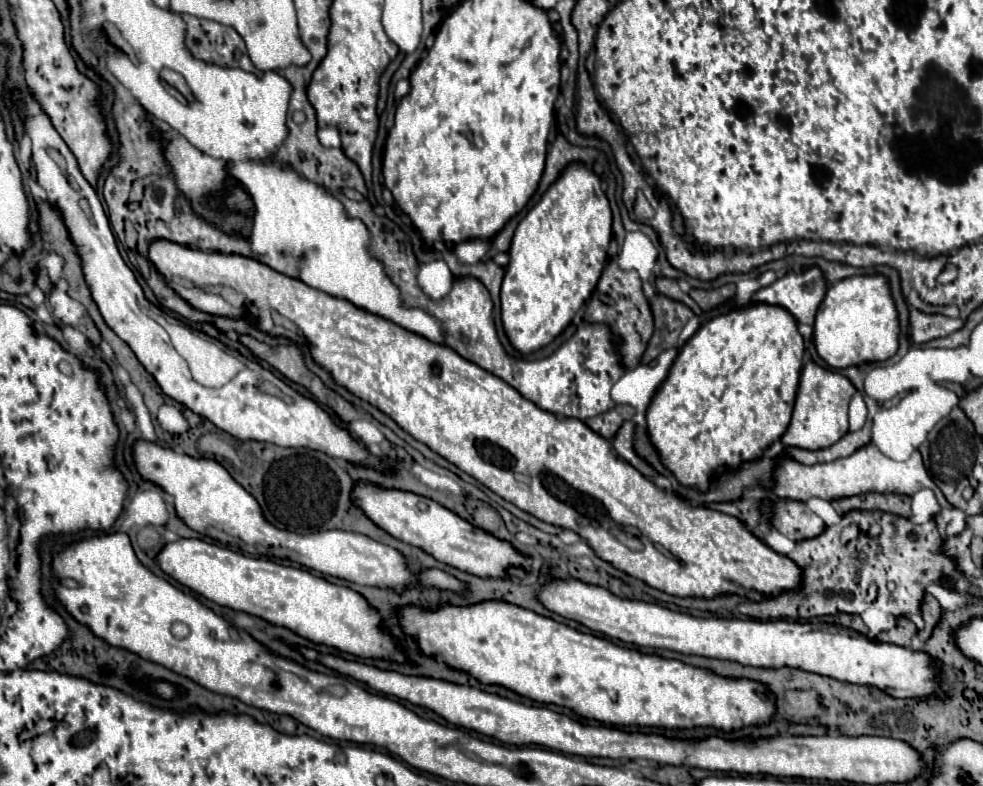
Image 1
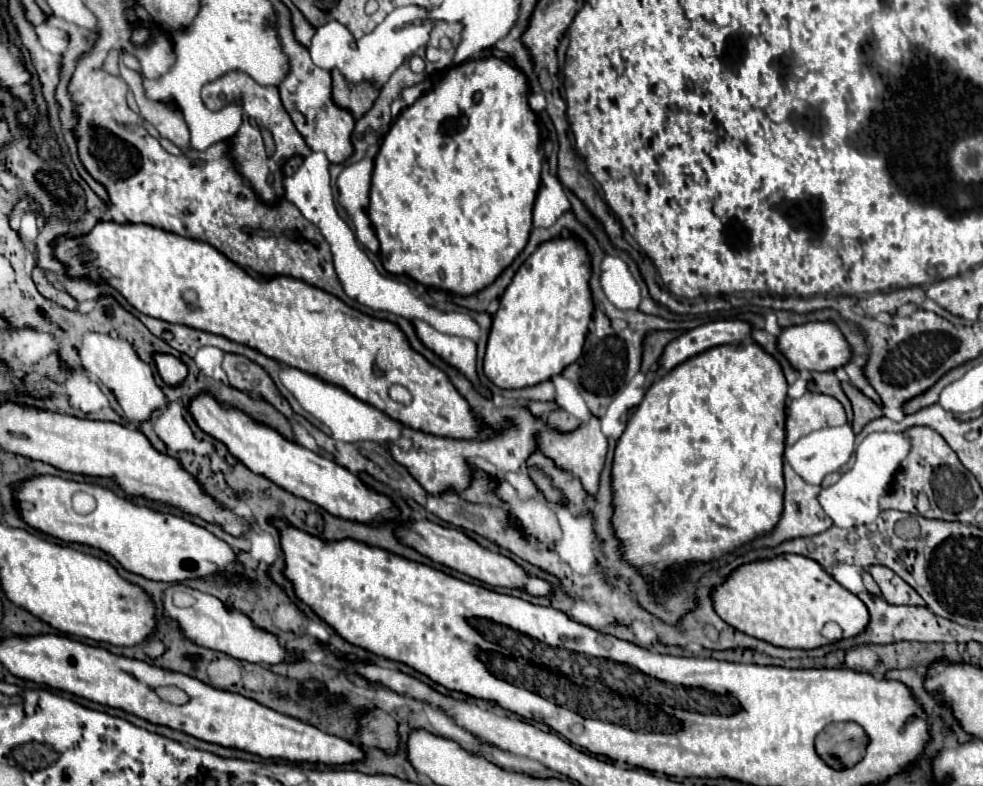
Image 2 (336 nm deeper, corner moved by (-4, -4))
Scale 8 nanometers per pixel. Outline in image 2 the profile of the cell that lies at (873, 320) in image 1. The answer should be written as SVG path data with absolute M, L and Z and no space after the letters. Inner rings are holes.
M831 320L827 322L807 322L799 326L785 328L777 338L779 350L785 354L785 358L791 362L797 370L815 370L815 372L833 372L841 366L845 366L853 358L853 348L847 342L845 334L839 330L839 326Z

